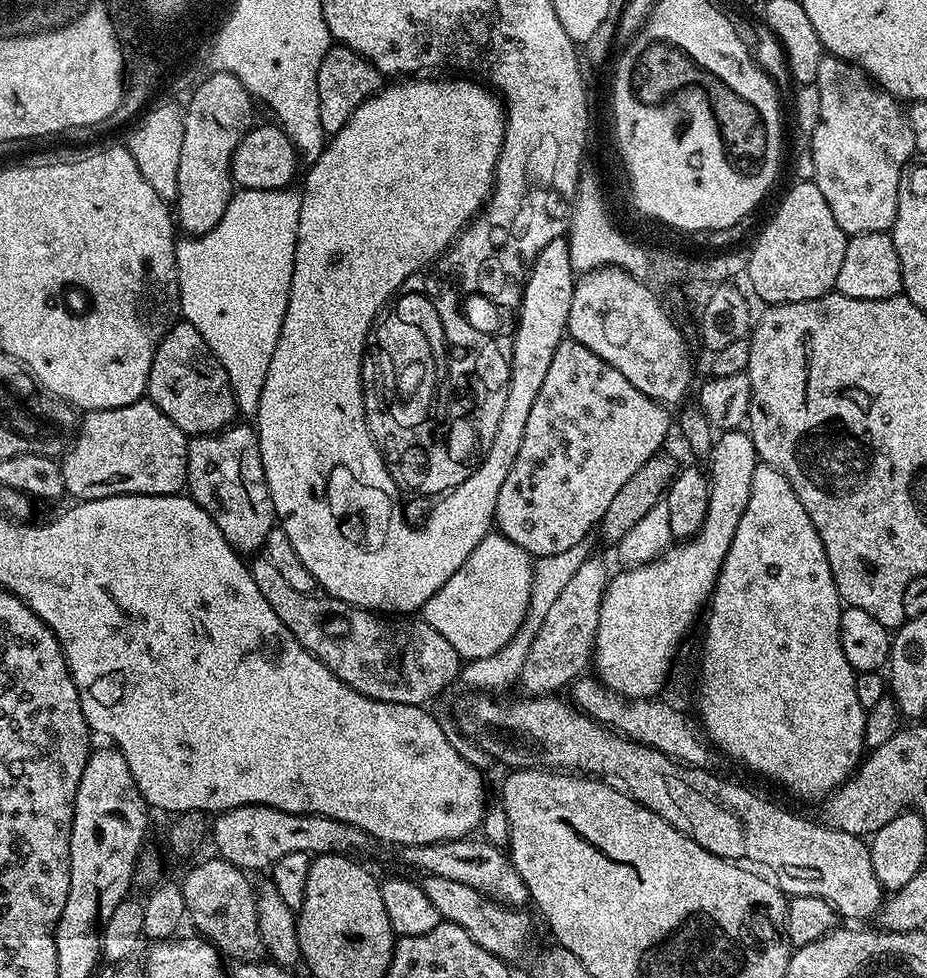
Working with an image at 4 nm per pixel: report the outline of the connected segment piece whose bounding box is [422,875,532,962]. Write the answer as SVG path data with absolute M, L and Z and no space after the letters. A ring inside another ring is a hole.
M441 876L423 877L426 898L434 902L441 921L462 926L482 946L482 950L490 950L502 961L513 962L528 948L528 939L532 936L532 920L527 911L519 908L505 908L503 904L486 899L478 890L470 890L470 886L462 886L462 882L450 882L450 878Z

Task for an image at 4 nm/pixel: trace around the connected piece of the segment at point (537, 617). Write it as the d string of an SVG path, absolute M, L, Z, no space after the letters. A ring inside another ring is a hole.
M571 548L568 551L563 551L562 554L539 557L533 563L531 598L522 626L515 632L514 638L502 650L496 651L494 655L491 655L490 658L467 661L461 667L460 680L462 684L464 682L468 687L472 688L470 690L476 692L502 694L505 693L502 691L508 689L512 684L514 686L519 681L521 668L525 665L530 646L533 645L538 630L542 628L542 619L546 618L547 611L553 606L563 587L574 576L579 561L579 551Z

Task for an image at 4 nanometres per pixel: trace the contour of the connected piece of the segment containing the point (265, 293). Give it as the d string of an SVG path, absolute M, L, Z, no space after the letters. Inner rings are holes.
M291 187L279 188L278 190L254 190L253 188L240 188L233 191L232 200L226 206L226 214L210 230L201 236L184 238L176 246L176 273L178 274L178 286L180 287L180 314L181 317L202 334L202 342L218 358L222 370L226 370L226 378L230 378L230 386L234 394L236 411L241 417L255 417L258 410L258 402L262 402L262 386L266 386L266 374L270 370L270 358L274 358L274 346L278 346L278 338L282 334L282 322L286 314L286 306L290 298L290 282L294 274L294 250L298 238L298 214L300 213L300 192Z

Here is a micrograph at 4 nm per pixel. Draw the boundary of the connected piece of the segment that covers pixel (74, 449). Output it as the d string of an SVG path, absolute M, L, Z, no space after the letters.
M141 398L130 406L107 408L106 410L98 410L97 412L85 411L83 416L74 433L74 439L67 445L66 451L59 461L59 466L62 470L62 478L64 479L65 493L67 493L69 497L73 496L71 498L73 501L97 500L98 498L110 498L111 496L174 496L185 491L188 483L189 437L181 428L174 426L174 422L170 422L170 418L166 418L166 414L162 414L162 410L157 404L153 404L152 401L147 398Z

